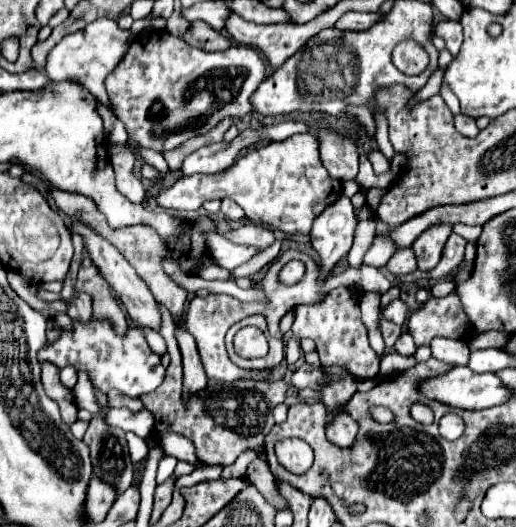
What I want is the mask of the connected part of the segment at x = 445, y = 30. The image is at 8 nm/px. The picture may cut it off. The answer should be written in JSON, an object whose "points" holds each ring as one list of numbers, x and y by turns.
{"points":[[443,19,443,21,435,23,435,35,445,41,445,47,449,49,449,53,451,53,453,57,459,55,461,43,463,43,463,27,461,27,459,21]]}

